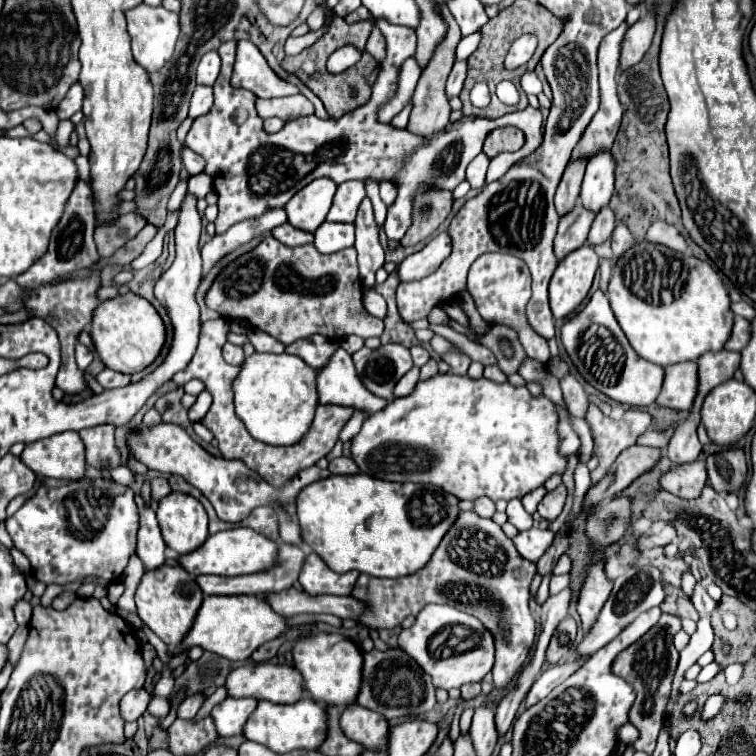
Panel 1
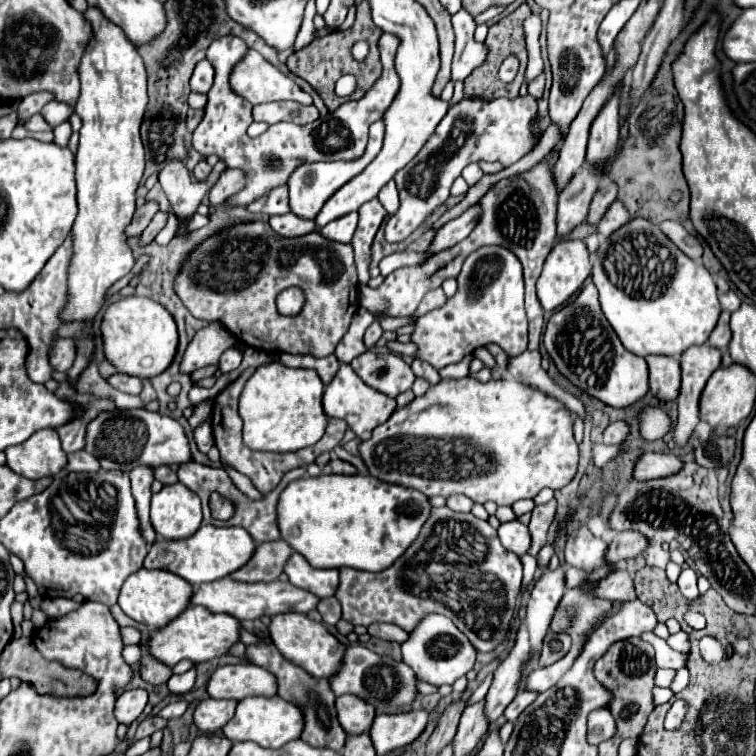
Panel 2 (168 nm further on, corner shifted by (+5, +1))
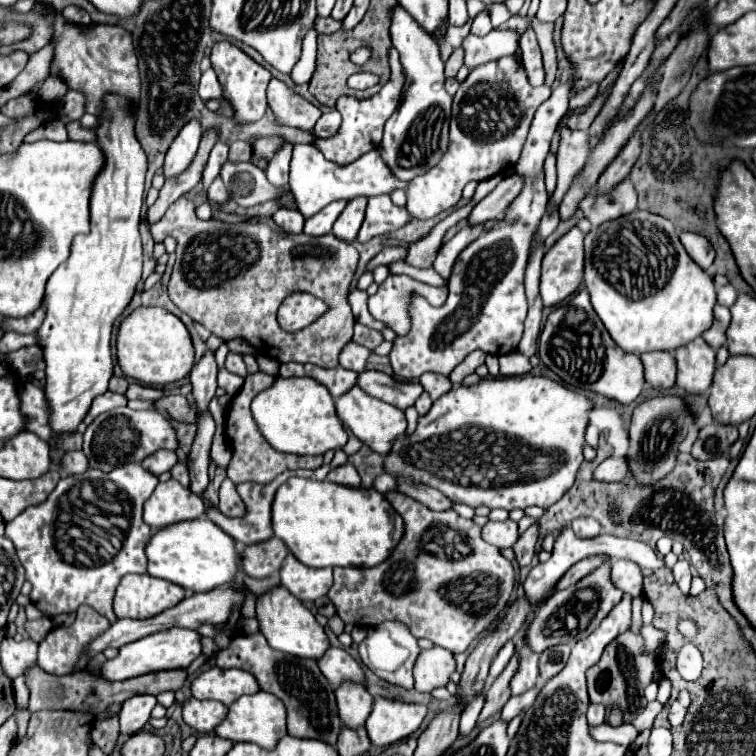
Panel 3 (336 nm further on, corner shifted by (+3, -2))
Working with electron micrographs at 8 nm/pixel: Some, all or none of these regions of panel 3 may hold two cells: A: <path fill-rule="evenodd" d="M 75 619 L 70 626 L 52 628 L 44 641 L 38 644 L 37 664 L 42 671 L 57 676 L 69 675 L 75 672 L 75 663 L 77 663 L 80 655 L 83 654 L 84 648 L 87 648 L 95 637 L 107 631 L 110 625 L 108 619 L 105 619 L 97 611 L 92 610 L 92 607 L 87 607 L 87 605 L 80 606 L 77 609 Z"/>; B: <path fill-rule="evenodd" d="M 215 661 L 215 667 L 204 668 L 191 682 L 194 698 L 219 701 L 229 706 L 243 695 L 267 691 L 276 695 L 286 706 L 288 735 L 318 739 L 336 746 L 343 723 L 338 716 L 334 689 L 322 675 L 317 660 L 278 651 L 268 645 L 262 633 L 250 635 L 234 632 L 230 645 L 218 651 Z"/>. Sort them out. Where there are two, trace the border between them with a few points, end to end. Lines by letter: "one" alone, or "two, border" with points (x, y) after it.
A: one
B: two, border (215, 666), (220, 668), (241, 668), (253, 677), (261, 689)

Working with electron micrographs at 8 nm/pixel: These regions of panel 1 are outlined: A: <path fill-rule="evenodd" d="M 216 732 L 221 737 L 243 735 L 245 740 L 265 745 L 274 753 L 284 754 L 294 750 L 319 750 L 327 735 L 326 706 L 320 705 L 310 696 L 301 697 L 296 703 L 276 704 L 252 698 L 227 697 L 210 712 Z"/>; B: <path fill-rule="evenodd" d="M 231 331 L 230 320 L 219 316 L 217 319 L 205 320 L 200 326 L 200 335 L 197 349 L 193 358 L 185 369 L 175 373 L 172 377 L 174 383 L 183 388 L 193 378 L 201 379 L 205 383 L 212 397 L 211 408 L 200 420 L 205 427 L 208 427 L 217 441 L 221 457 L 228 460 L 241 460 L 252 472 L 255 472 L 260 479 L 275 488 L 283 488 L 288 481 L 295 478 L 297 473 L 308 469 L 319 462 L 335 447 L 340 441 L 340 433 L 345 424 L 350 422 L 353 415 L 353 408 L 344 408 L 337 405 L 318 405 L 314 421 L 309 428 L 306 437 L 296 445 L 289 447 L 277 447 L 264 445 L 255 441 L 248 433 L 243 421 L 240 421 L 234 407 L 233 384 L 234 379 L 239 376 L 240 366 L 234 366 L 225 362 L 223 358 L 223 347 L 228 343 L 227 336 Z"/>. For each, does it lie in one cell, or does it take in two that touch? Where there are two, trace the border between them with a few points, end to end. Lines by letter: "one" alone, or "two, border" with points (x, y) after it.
A: two, border (257, 702), (244, 722), (242, 734)
B: one

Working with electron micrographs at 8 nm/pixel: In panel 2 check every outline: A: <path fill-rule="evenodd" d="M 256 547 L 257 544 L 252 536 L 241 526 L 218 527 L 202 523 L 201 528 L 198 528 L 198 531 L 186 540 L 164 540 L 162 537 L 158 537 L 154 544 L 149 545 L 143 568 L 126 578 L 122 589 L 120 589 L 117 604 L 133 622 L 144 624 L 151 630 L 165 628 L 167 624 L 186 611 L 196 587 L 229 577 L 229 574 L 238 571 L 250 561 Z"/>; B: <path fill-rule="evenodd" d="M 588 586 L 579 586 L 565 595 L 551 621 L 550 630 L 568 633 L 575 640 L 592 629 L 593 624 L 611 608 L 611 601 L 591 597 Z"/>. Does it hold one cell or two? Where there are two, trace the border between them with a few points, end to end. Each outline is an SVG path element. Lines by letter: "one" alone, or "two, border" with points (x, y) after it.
A: two, border (143, 567), (172, 571), (186, 579), (195, 588)
B: one

